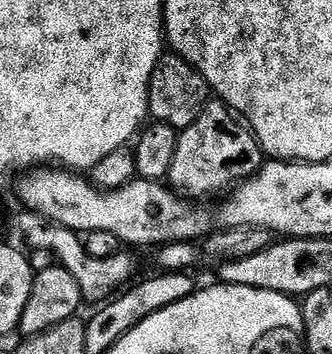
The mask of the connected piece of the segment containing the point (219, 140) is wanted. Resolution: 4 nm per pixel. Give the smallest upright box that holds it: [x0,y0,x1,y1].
[167,100,263,199]

